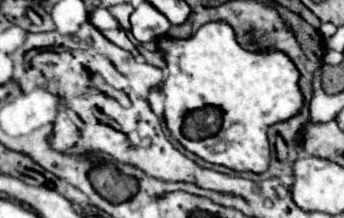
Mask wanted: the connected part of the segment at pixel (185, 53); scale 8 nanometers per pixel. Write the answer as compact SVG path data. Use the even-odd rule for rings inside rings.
M210 22L204 24L192 38L188 40L174 40L174 38L160 38L158 48L164 54L166 66L168 66L168 78L162 82L162 94L164 94L164 120L170 130L170 134L184 146L188 152L196 154L202 160L210 160L212 154L222 154L228 158L234 158L236 168L228 168L234 172L254 172L262 174L268 170L271 150L268 141L268 126L278 120L288 120L294 116L300 106L304 104L304 96L298 90L298 70L292 66L292 62L284 62L286 66L274 66L274 54L264 52L244 52L240 44L234 38L234 32L228 24L222 22ZM204 106L216 106L222 110L222 130L206 140L180 140L180 130L186 114L190 110L198 110Z

